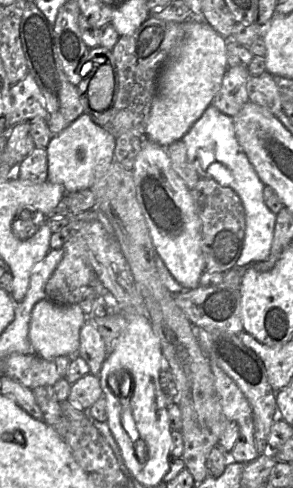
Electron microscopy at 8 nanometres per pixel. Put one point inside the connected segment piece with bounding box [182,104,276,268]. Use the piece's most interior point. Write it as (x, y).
(212, 146)

